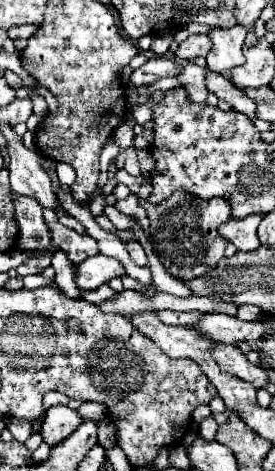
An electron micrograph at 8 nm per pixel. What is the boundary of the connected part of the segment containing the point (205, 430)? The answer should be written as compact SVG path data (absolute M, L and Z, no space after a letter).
M214 416L202 420L202 424L200 424L200 436L202 436L202 440L214 440L216 430L218 430L218 424L216 424Z

